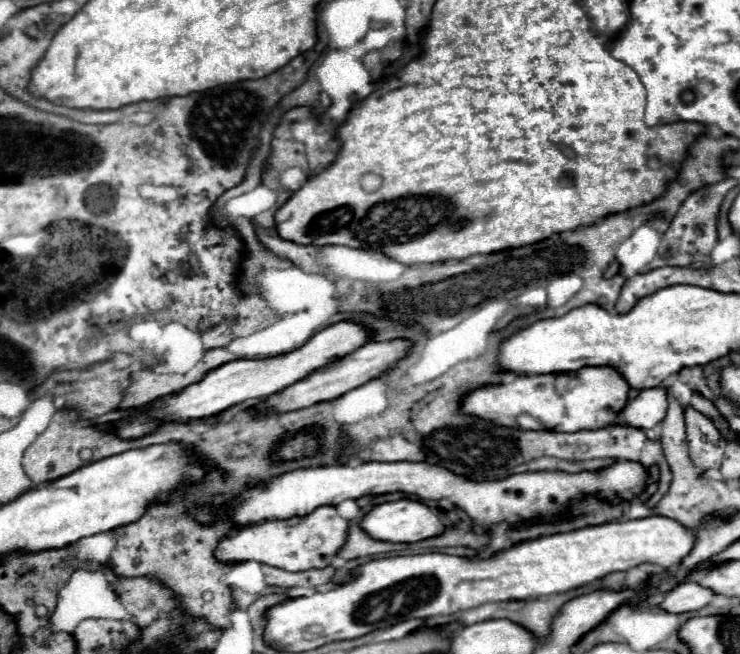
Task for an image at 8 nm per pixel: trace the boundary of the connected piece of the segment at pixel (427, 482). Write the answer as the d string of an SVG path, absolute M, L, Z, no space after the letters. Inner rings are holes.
M365 462L359 466L333 464L319 468L297 468L279 476L273 476L265 482L247 486L233 504L223 508L223 520L233 528L243 528L259 524L265 520L287 520L293 516L307 516L319 506L337 506L343 500L359 500L361 496L375 496L387 492L405 492L417 494L423 500L451 500L457 508L467 512L467 516L479 528L487 530L493 524L509 522L521 524L529 518L549 518L557 516L567 508L569 500L579 498L581 494L591 494L601 500L621 502L629 496L637 496L647 482L647 470L639 462L615 462L613 466L601 472L527 472L513 474L505 480L495 482L475 482L465 476L457 476L445 468L421 464L421 462Z

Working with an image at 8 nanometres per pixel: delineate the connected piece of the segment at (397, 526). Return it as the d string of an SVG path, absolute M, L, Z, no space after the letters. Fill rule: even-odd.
M407 498L373 506L363 516L361 528L373 540L385 540L385 542L419 542L419 540L425 540L425 538L439 536L445 530L439 516L429 506L425 506L420 500L407 500Z

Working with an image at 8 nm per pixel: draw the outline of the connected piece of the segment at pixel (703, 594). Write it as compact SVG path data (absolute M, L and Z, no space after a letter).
M687 580L687 582L677 584L669 594L665 594L661 608L665 608L665 612L673 612L673 614L697 612L703 606L707 606L713 596L715 594L709 588L703 588L697 582Z

